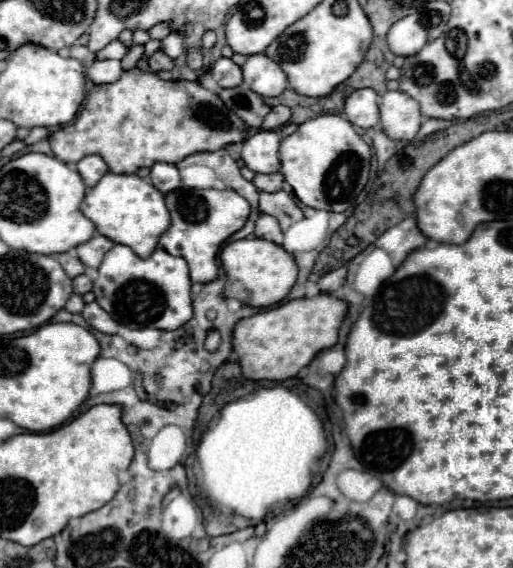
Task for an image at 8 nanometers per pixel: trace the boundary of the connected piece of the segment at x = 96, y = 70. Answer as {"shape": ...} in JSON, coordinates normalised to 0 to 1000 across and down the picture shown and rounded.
{"shape":[[[183,107],[172,121],[172,136],[195,150],[195,146],[222,146],[238,132],[234,107]]]}

